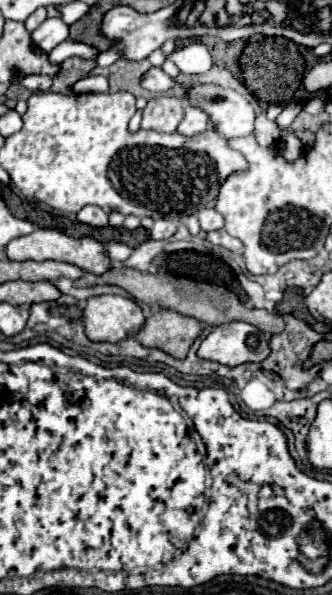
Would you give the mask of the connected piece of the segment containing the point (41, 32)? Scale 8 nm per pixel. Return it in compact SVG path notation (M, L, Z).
M48 18L30 36L32 36L32 44L36 48L50 52L56 44L60 44L68 38L68 26L62 22L62 18Z

